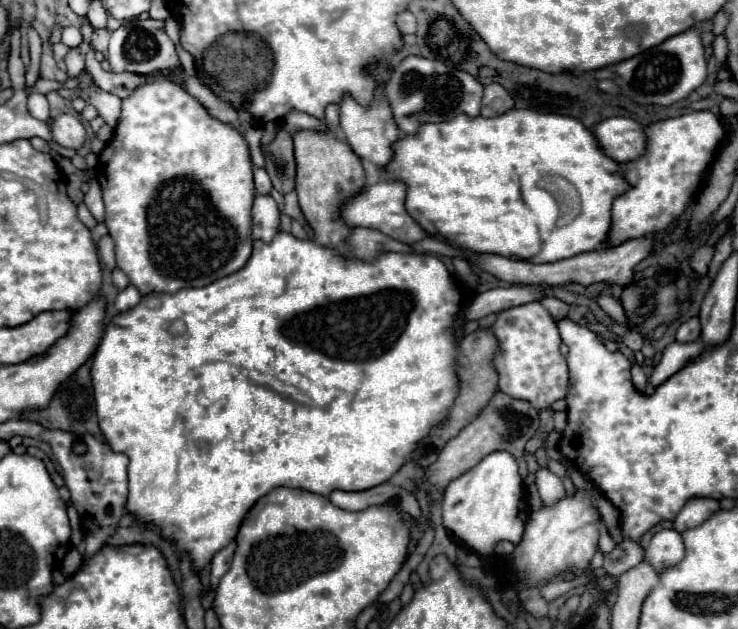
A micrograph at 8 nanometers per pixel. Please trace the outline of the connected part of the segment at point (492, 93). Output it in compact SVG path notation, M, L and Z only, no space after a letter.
M498 83L484 87L484 99L482 99L482 111L480 111L482 117L496 117L510 111L512 107L514 107L514 101L504 87L500 87Z

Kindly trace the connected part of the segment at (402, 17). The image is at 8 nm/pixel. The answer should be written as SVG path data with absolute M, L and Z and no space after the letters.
M402 11L396 19L398 27L400 27L400 33L406 35L406 33L416 33L416 17L410 13L410 11Z

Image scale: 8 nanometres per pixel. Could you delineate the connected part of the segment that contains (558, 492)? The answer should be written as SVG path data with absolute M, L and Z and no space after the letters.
M538 469L536 471L536 487L538 487L538 495L540 495L544 507L552 507L560 499L566 497L564 485L560 483L558 475L554 475L550 469Z

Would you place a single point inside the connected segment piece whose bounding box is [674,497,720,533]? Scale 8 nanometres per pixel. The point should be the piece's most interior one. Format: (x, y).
(696, 510)

